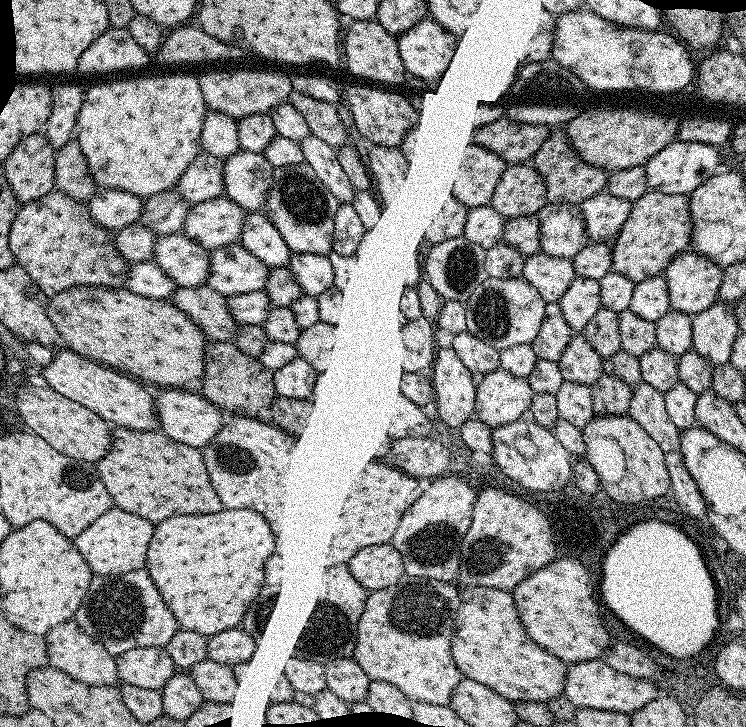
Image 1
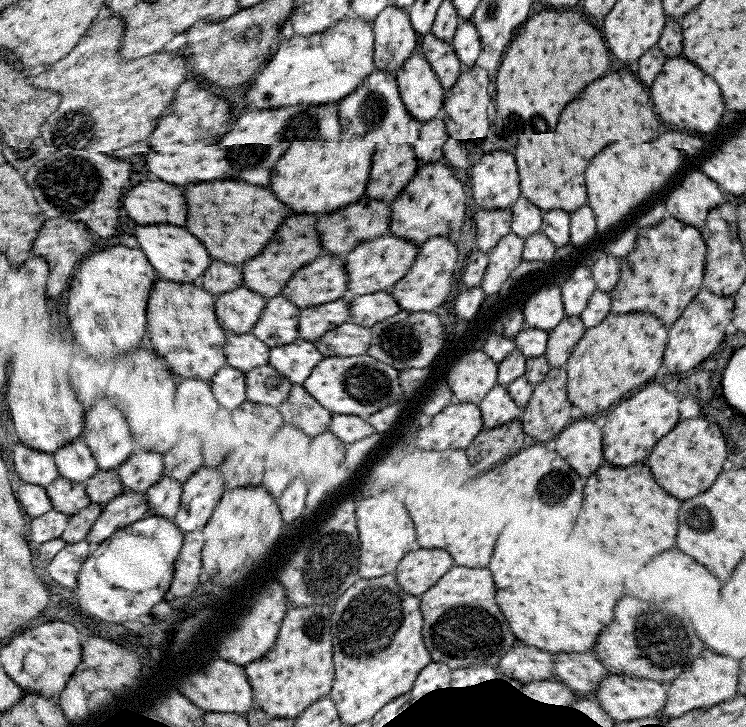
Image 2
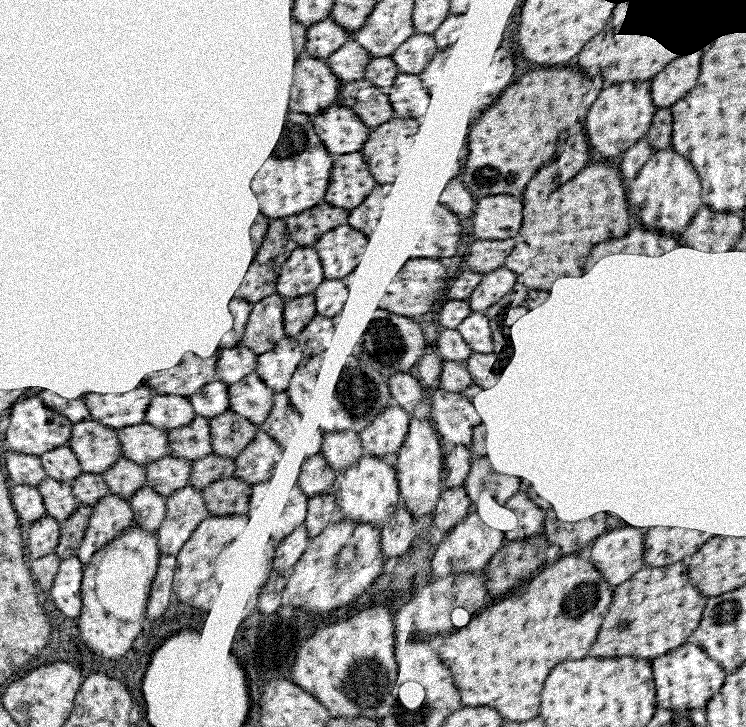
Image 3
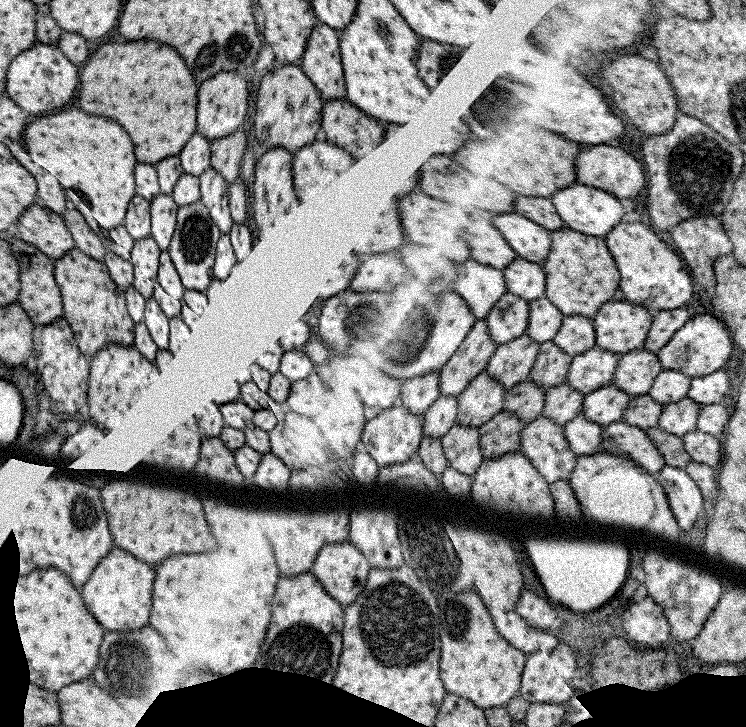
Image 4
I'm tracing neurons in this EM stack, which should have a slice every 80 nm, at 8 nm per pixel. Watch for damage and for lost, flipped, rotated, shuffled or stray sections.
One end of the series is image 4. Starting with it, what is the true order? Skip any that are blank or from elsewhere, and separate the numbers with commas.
4, 2, 3, 1

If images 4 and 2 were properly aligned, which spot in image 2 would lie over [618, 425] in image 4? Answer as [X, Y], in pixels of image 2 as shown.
[130, 496]

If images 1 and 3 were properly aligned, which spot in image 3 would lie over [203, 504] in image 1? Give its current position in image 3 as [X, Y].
[608, 645]

